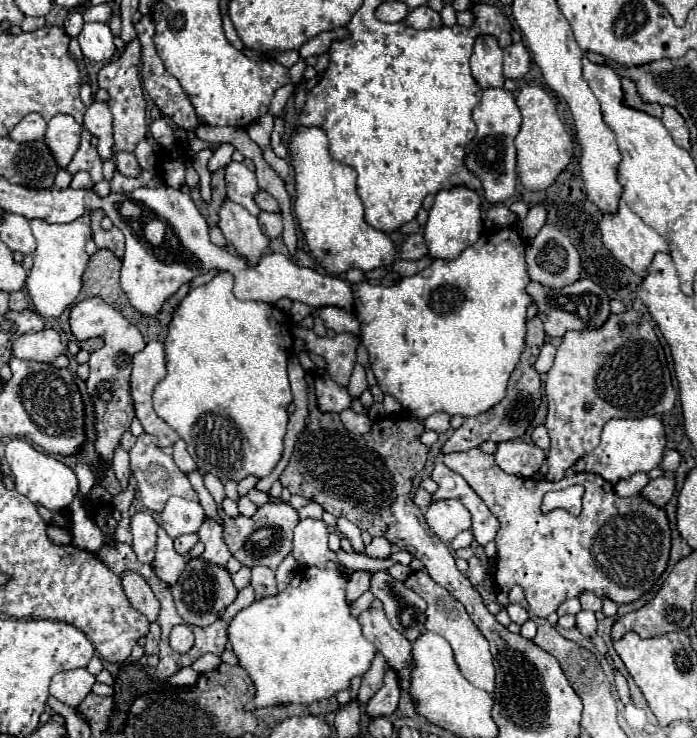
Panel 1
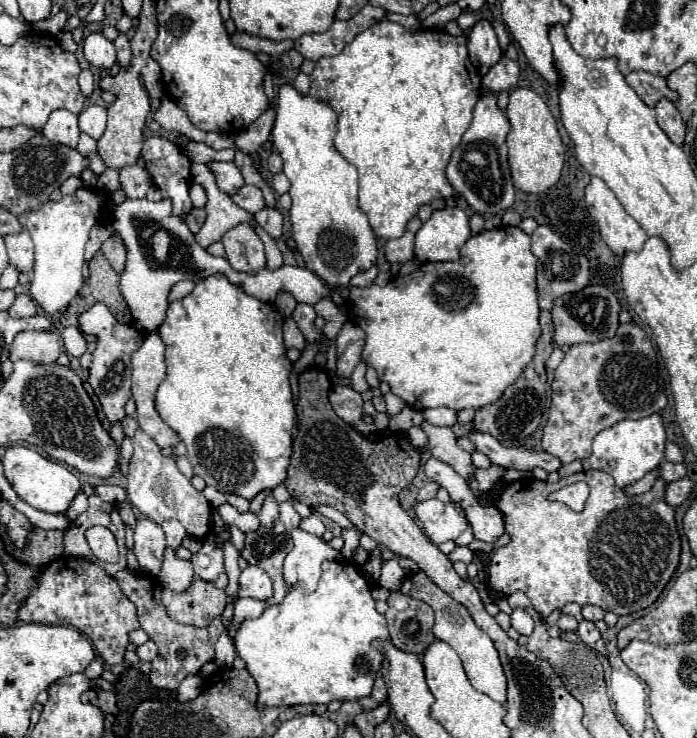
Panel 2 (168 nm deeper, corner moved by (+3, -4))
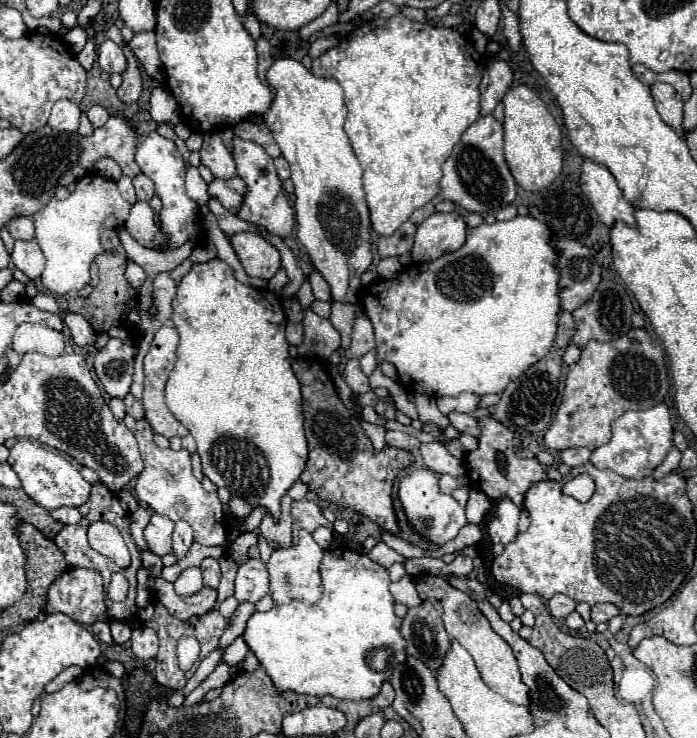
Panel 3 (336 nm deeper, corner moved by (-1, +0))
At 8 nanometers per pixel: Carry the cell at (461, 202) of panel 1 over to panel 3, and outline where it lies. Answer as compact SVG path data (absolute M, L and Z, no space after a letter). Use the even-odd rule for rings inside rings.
M433 213L427 217L415 235L411 251L413 261L433 261L449 251L457 251L465 243L467 223L459 213Z

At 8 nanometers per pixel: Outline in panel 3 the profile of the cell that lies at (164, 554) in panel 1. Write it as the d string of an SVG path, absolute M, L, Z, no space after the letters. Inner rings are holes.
M189 567L185 569L179 579L175 581L175 591L179 595L193 595L203 587L203 579L201 579L201 569L199 567Z

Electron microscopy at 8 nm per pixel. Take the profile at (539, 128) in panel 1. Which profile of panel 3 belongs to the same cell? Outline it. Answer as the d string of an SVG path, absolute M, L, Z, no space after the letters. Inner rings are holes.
M517 85L503 97L505 105L505 159L519 187L525 191L539 191L549 187L561 173L563 151L561 151L561 129L549 109L543 105L539 95L527 85Z

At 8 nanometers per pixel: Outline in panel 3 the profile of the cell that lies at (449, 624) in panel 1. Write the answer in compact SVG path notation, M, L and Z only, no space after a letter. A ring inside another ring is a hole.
M423 575L415 579L415 587L421 599L437 599L443 605L443 623L445 631L457 639L473 657L481 679L485 685L489 685L493 691L503 695L507 701L517 705L529 705L529 689L521 683L521 675L517 669L517 661L513 657L511 647L491 629L489 621L483 617L483 613L477 609L477 603L463 591L453 589L443 577L439 575Z

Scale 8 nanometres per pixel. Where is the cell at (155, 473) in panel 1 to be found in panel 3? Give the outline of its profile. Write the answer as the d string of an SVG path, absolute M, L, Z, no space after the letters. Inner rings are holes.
M141 419L137 421L137 443L145 463L145 469L139 473L135 483L137 499L147 503L155 513L171 519L171 521L187 521L195 531L195 541L201 545L223 545L227 535L227 519L217 499L217 493L207 493L201 483L191 473L191 459L189 451L173 451L161 449L153 441L151 425Z

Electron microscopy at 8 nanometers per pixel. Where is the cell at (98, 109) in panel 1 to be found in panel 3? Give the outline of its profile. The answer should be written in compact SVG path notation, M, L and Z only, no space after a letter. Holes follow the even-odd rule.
M93 105L93 107L87 111L87 117L89 117L89 121L91 121L93 127L101 127L101 125L105 125L105 121L109 119L109 111L107 111L105 107L101 107L101 105Z

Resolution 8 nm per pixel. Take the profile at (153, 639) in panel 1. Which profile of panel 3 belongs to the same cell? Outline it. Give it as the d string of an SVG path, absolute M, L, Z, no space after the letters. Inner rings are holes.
M137 627L131 637L131 649L139 659L151 659L159 651L157 633L151 627Z

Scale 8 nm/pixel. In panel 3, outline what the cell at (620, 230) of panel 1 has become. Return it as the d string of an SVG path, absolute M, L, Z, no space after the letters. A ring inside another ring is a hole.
M585 159L581 169L581 191L597 211L601 223L609 229L615 221L625 221L629 227L635 227L635 209L623 199L609 169Z

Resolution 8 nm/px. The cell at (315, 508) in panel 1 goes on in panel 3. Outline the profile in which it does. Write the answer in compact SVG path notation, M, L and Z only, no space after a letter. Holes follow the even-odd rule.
M317 527L313 533L313 539L323 547L323 549L329 549L331 547L331 541L333 541L333 533L331 533L331 529L329 527Z

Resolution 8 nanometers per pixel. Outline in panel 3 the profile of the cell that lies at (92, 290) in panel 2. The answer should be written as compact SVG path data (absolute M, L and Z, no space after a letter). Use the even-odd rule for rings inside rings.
M105 231L101 241L103 241L103 247L105 247L105 253L95 257L95 263L99 267L99 283L85 299L77 299L77 301L71 303L71 309L79 311L95 327L97 333L99 331L108 331L114 325L121 326L126 324L128 313L136 308L139 299L138 292L127 283L127 279L123 275L127 255L125 255L123 247L119 245L119 239L117 239L115 231ZM105 307L107 307L107 313L103 313Z

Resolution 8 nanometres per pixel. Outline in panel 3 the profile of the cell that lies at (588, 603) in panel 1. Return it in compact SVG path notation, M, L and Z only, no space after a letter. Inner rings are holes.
M597 603L591 607L591 621L593 623L603 623L603 621L609 621L611 617L619 615L619 609L611 603Z

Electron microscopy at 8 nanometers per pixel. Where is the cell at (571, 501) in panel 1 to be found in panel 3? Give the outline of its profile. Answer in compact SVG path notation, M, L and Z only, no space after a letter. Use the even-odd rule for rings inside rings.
M577 475L571 481L567 481L561 491L563 491L563 495L571 495L577 501L587 503L591 499L591 495L595 493L595 483L589 475Z

